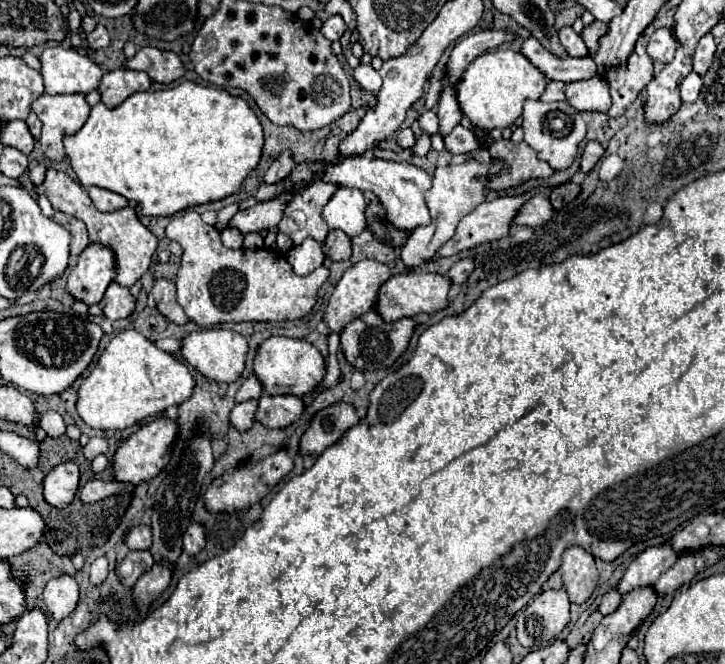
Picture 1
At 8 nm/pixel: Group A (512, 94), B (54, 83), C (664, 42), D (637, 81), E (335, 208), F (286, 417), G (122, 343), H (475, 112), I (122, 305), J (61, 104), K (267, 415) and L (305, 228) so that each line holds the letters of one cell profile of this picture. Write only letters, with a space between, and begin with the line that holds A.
A H
B
C
D
E
F K
G
I
J
L

